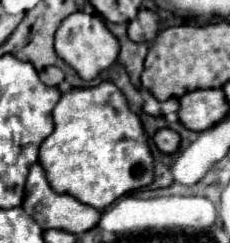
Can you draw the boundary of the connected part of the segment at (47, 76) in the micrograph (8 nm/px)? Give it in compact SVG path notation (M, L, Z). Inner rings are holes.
M46 67L40 71L40 79L44 85L60 85L64 81L64 73L58 67Z

